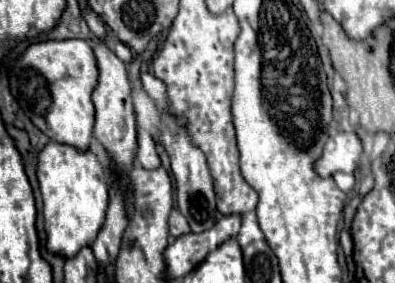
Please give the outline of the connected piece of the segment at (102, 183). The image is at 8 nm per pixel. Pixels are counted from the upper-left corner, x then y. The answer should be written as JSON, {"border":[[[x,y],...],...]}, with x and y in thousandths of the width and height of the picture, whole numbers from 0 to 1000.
{"border":[[[124,498],[94,548],[94,633],[109,689],[109,767],[114,767],[114,816],[119,816],[119,880],[134,894],[154,894],[165,908],[190,901],[215,859],[235,859],[256,788],[266,781],[266,746],[276,724],[276,661],[271,661],[271,597],[261,576],[220,527],[200,534],[185,512]]]}

